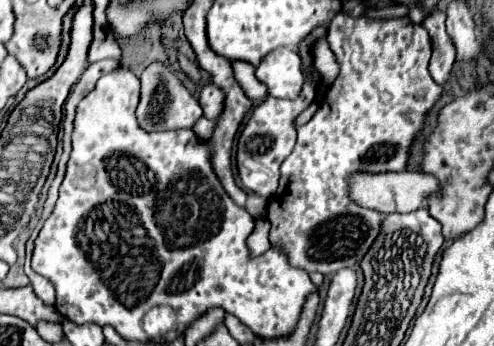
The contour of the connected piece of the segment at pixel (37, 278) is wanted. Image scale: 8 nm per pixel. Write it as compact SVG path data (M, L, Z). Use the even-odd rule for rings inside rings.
M28 247L28 251L26 251L26 265L24 265L24 271L26 271L26 275L28 275L30 283L32 283L34 293L36 293L46 305L54 305L54 287L52 287L52 283L30 269L30 247Z

